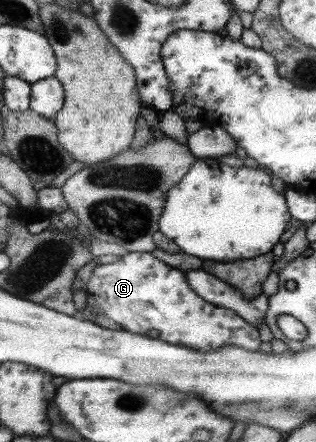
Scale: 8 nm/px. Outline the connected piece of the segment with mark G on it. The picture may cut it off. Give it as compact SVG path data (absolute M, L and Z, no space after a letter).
M128 252L122 255L116 261L107 264L97 264L93 268L91 277L85 284L86 306L83 312L77 313L77 316L85 321L93 322L93 312L99 311L103 317L109 321L117 323L123 330L137 335L147 336L147 331L155 329L158 331L156 338L173 345L185 345L189 349L217 349L221 345L237 345L243 349L249 349L251 352L257 352L259 349L258 328L247 324L241 317L237 316L231 309L225 309L199 299L196 293L193 293L188 283L183 279L185 275L162 261L153 257L153 254L147 252Z

